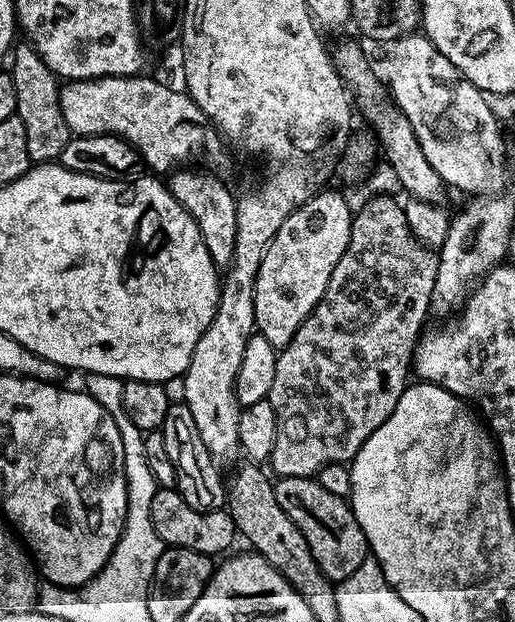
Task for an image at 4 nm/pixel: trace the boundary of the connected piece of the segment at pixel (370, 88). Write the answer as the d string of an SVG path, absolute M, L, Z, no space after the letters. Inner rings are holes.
M340 41L331 50L332 62L336 64L336 69L340 73L345 86L354 94L355 104L364 112L366 120L372 124L380 139L380 145L384 148L383 160L388 162L394 169L400 180L401 190L414 201L426 201L429 203L440 203L445 199L444 192L446 186L444 180L430 167L430 162L426 160L426 155L422 155L422 147L414 135L414 127L410 127L410 119L406 119L404 112L390 100L386 92L386 85L383 80L376 78L376 73L372 70L372 65L368 62L368 57L364 54L364 49L356 41Z

